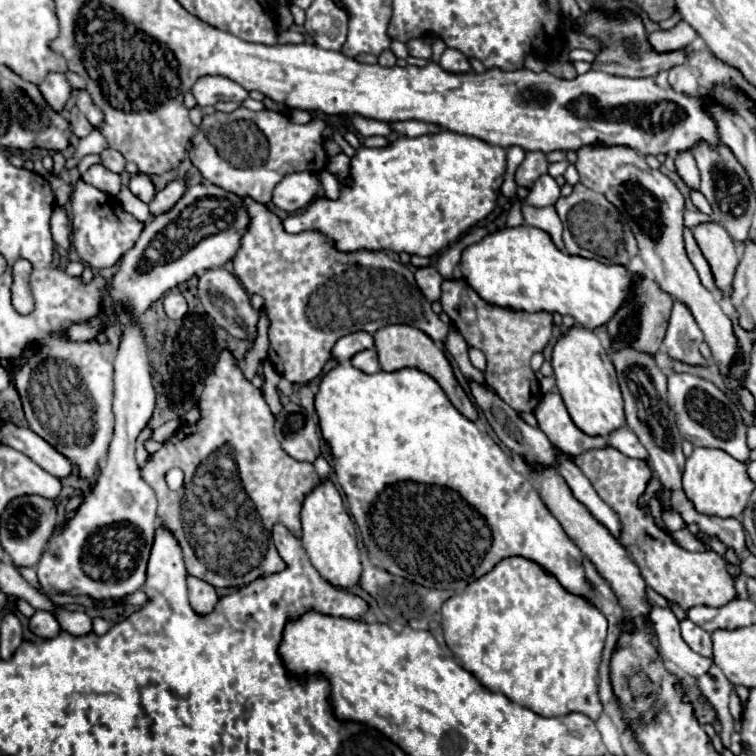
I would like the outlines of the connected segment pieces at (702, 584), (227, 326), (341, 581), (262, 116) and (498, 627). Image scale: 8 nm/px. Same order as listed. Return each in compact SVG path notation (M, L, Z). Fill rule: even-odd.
M598 448L588 450L576 456L576 466L592 482L596 494L620 516L622 534L620 542L640 568L646 584L662 594L666 600L678 604L688 612L694 606L720 608L734 600L734 580L726 570L726 562L716 552L688 552L680 548L668 532L664 532L650 514L648 506L640 506L638 500L646 492L648 482L652 480L652 470L644 460L628 458L616 448Z
M212 268L212 270L204 272L198 282L198 298L200 298L202 306L206 308L206 312L216 320L216 324L220 324L230 336L234 336L236 340L254 344L254 340L258 336L260 314L258 314L258 310L254 310L250 306L250 298L246 294L246 290L242 288L242 284L238 282L238 278L232 272L224 270L224 268Z
M330 480L320 482L316 488L308 492L304 498L302 510L302 544L310 558L310 564L318 570L318 574L334 586L350 588L360 580L360 552L356 546L356 528L350 514L344 508L342 496L338 494L336 486Z
M244 106L234 110L232 114L224 112L214 112L212 116L204 116L198 134L192 138L192 150L190 150L190 160L192 164L200 170L204 180L232 192L238 196L252 196L256 202L268 204L274 186L292 172L300 170L310 170L310 172L320 172L326 166L326 152L324 152L324 138L322 132L326 128L326 122L322 118L316 118L308 124L294 124L290 122L288 116L274 112L274 110L262 110L262 112L252 112Z
M522 556L504 558L494 570L468 584L464 592L446 600L442 606L442 628L448 648L486 688L502 692L512 702L530 708L540 716L580 712L592 720L600 718L602 704L598 698L596 676L608 620L588 598L568 592L534 560Z

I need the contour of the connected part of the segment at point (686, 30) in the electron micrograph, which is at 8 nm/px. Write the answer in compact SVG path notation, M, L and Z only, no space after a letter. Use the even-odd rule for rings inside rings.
M680 20L670 30L658 30L648 36L648 40L656 52L670 52L670 50L686 48L694 38L696 38L694 28L690 24L686 24L684 20Z

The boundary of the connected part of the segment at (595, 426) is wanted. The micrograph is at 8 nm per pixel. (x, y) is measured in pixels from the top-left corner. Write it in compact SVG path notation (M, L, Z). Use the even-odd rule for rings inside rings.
M572 326L562 332L552 350L552 368L556 388L570 412L574 424L590 436L606 436L624 426L624 406L620 400L620 386L616 384L616 370L596 332Z

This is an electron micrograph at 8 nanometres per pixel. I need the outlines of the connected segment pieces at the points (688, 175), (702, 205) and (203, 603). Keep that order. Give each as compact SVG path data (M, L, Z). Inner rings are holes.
M680 152L676 154L676 168L678 168L678 174L682 176L682 180L690 186L690 188L698 188L700 186L700 174L698 174L698 168L696 168L696 162L694 162L694 156L690 152Z
M690 190L690 200L694 202L694 206L696 206L700 212L704 212L704 214L710 214L710 212L712 212L712 208L708 206L706 196L704 196L700 190Z
M188 576L188 594L190 594L192 608L198 614L210 614L218 602L214 586L196 576Z

